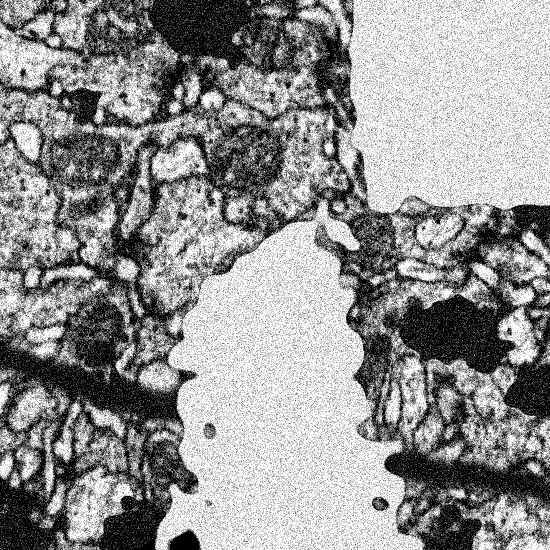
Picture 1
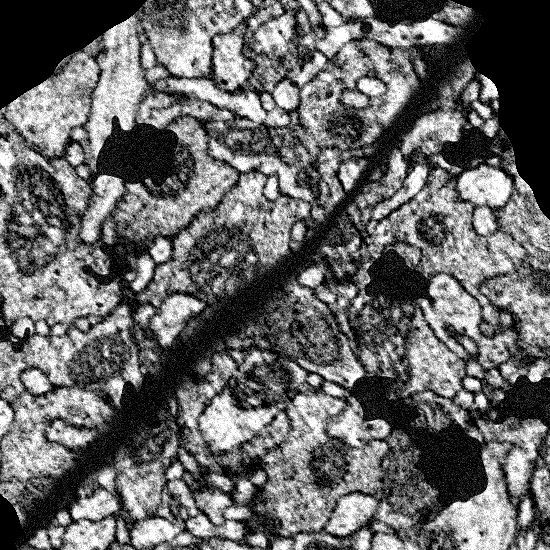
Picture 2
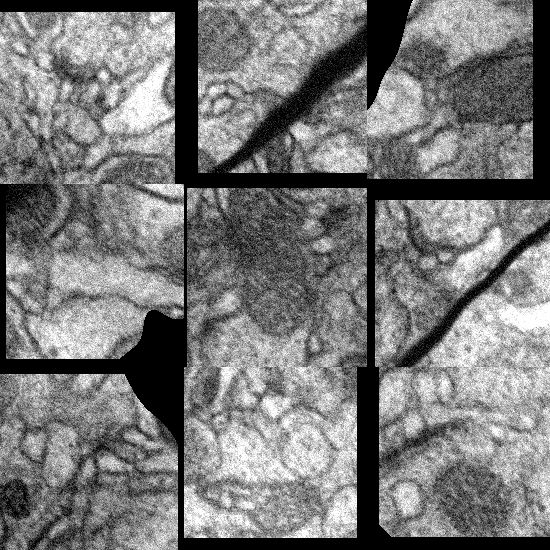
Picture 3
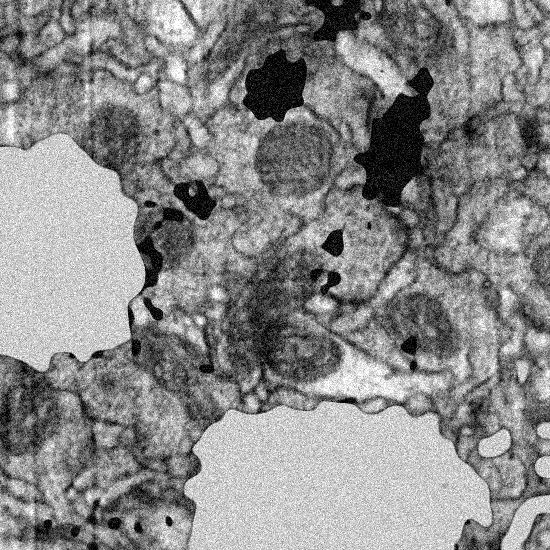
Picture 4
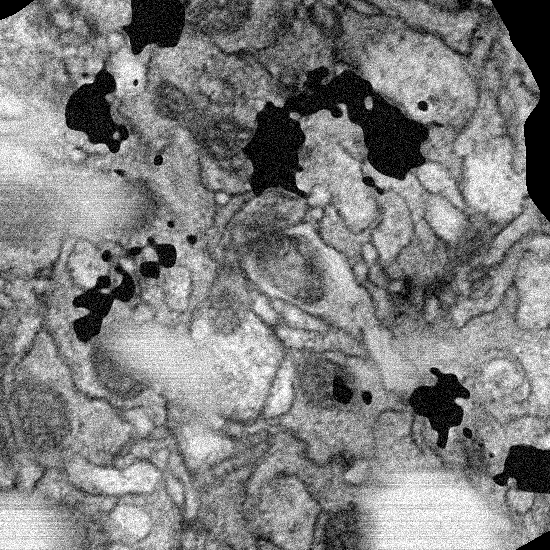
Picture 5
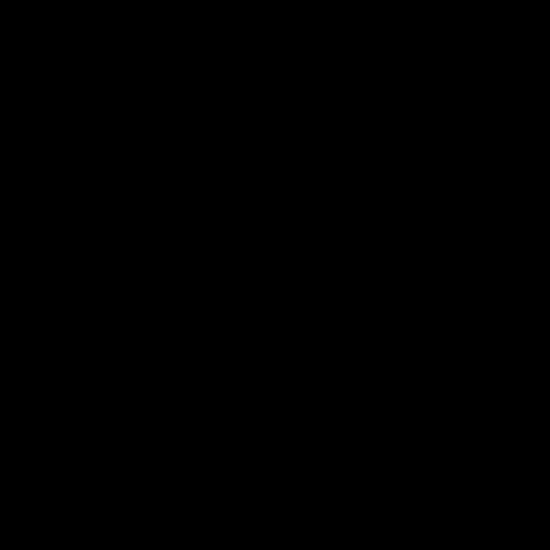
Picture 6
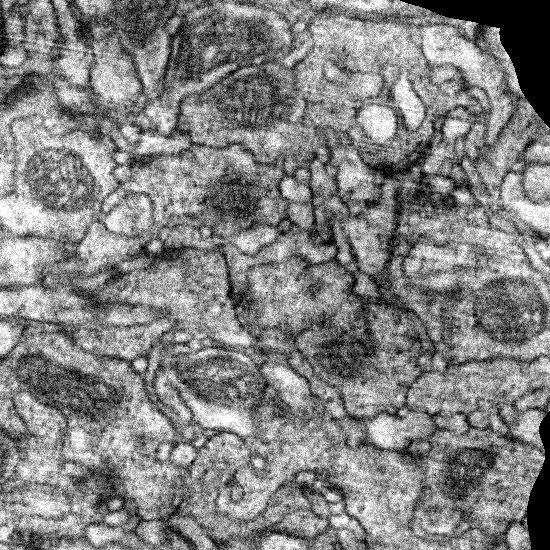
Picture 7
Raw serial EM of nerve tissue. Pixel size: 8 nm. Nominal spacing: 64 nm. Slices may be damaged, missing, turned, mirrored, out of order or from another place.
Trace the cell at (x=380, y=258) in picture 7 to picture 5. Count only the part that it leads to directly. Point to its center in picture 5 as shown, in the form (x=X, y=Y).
(x=202, y=447)

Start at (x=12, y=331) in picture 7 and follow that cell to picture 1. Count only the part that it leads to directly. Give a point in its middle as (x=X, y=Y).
(x=516, y=334)

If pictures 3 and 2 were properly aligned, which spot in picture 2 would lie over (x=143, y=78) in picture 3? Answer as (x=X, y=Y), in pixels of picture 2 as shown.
(x=258, y=433)

